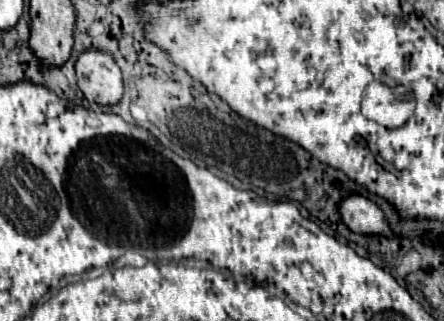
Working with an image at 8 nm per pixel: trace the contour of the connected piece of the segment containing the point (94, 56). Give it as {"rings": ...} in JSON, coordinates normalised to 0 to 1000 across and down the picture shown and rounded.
{"rings":[[[189,156],[171,193],[176,268],[216,324],[261,324],[275,305],[275,231],[257,181],[230,156]]]}

